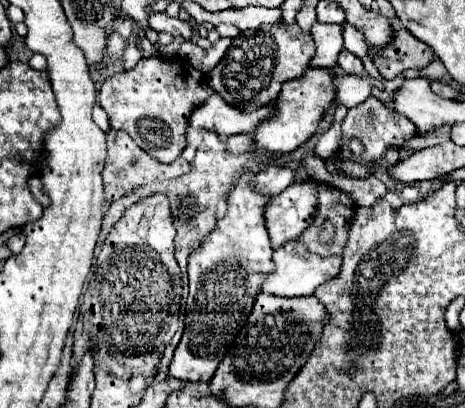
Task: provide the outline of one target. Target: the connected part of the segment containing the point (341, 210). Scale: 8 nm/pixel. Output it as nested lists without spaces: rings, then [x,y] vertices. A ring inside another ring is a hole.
[[[321,184],[319,186],[319,214],[313,220],[311,228],[301,234],[301,242],[305,242],[305,246],[311,248],[315,254],[341,254],[347,244],[347,234],[349,234],[355,208],[357,206],[349,194]],[[325,220],[329,220],[335,226],[335,238],[331,244],[319,242],[321,226]]]

